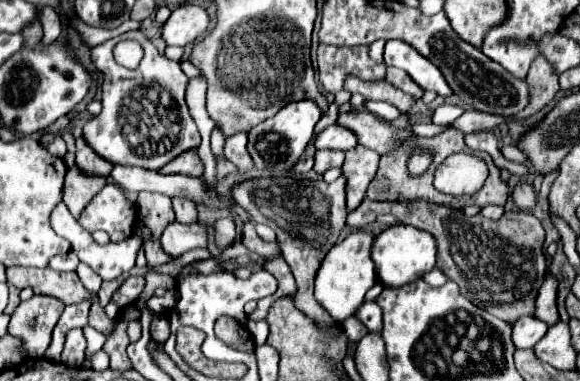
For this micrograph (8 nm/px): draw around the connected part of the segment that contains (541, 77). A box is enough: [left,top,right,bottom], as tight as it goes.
[511,57,559,121]

